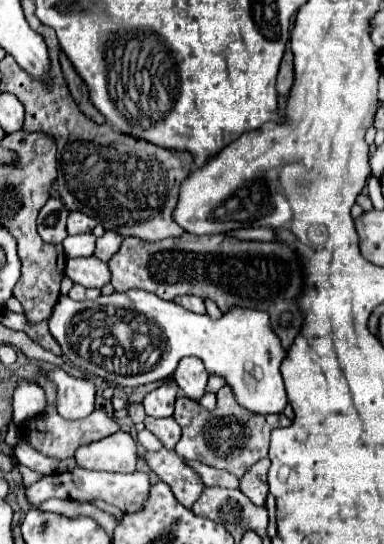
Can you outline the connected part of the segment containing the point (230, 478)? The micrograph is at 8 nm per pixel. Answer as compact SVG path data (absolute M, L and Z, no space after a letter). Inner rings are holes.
M184 461L184 463L186 463L188 467L192 467L192 469L200 475L204 487L226 487L226 489L238 489L238 477L234 477L234 475L230 475L230 473L226 473L226 471L220 471L220 469L208 467L208 465L200 463L200 461Z

